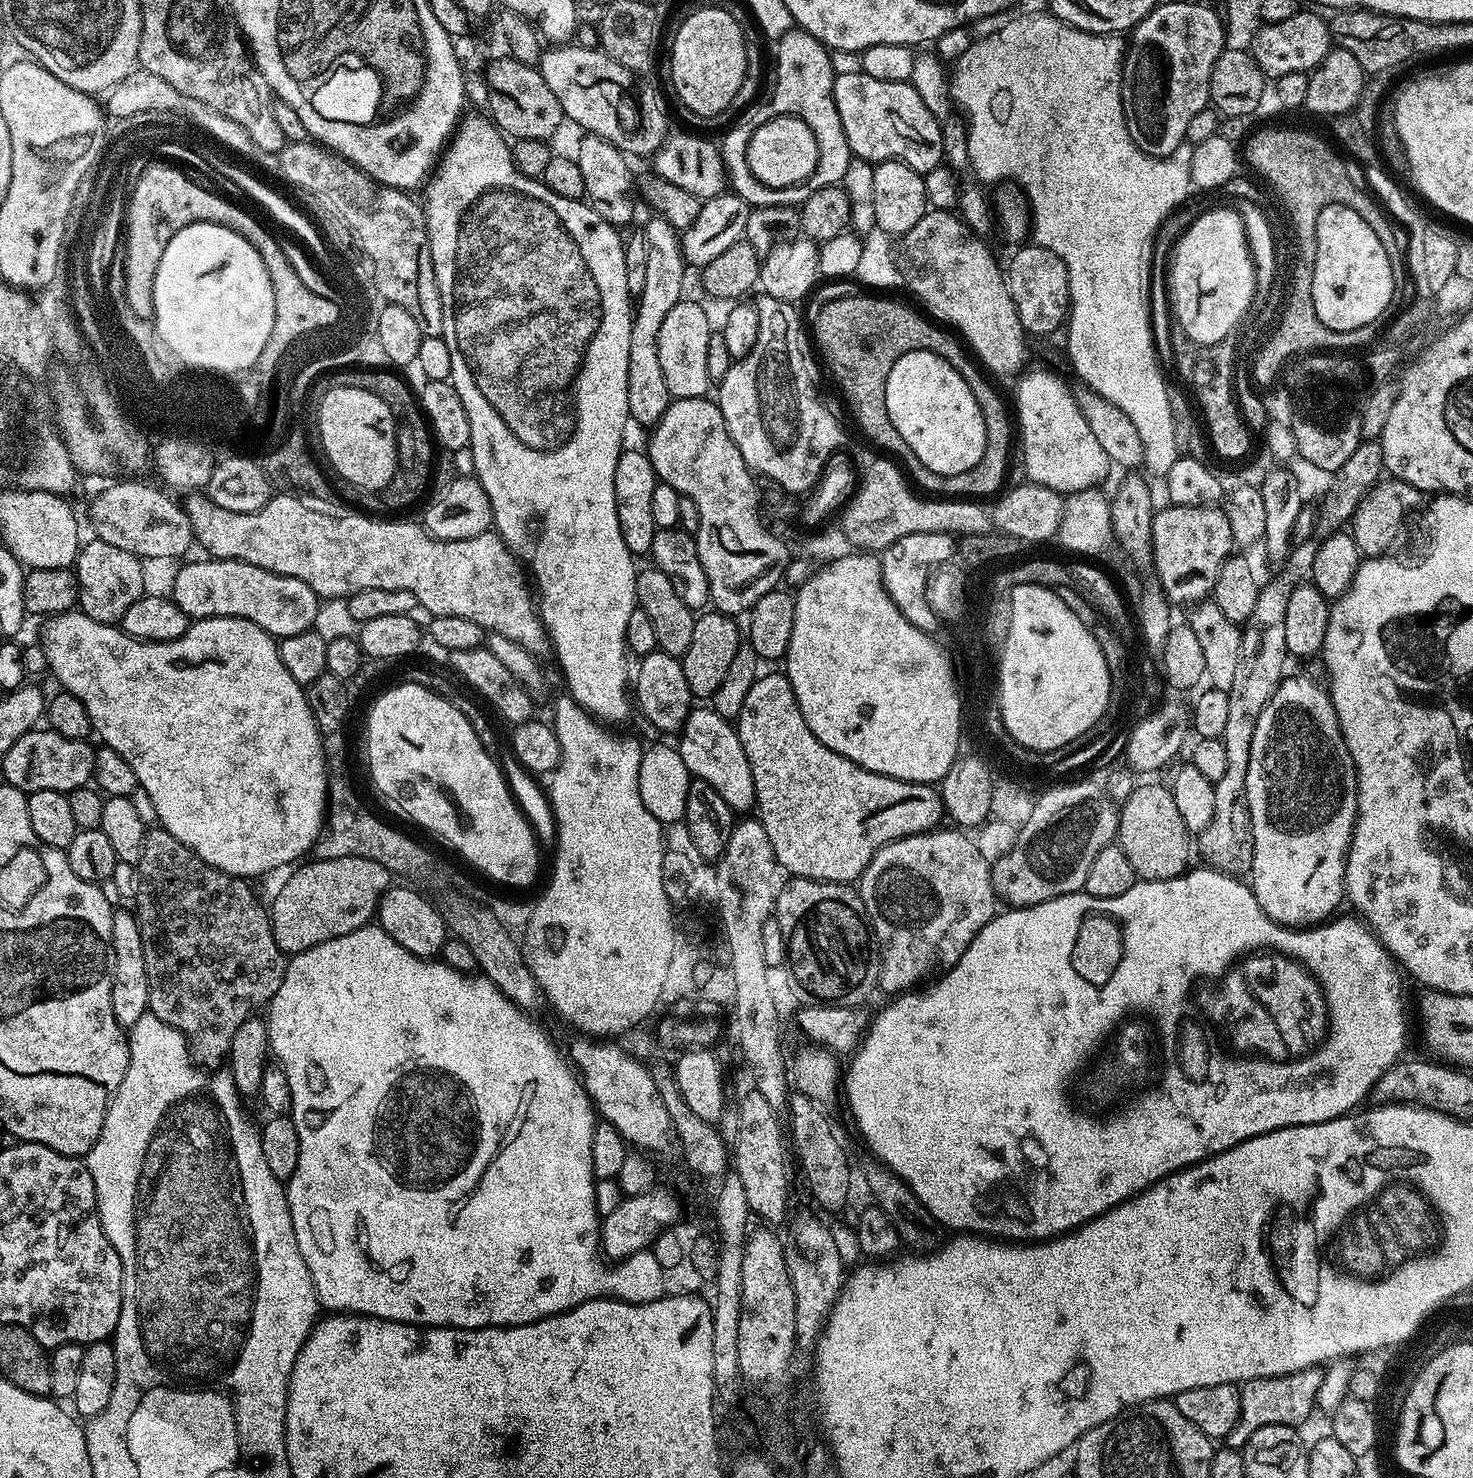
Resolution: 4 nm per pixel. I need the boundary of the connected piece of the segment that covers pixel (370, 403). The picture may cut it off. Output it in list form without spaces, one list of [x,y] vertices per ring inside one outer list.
[[[371,387],[332,389],[318,401],[320,444],[332,468],[356,488],[382,490],[396,473],[396,420],[379,391]]]

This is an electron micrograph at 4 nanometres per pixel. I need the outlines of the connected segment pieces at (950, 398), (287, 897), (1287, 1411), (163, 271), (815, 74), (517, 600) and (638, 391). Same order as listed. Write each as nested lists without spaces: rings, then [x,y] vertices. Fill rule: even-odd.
[[[907,352],[894,362],[894,370],[890,370],[890,378],[886,378],[886,410],[890,410],[890,422],[894,422],[894,430],[906,438],[906,446],[910,446],[913,456],[921,460],[932,472],[943,476],[957,476],[970,470],[982,458],[986,446],[986,430],[984,419],[978,410],[978,402],[974,402],[974,394],[970,386],[938,354],[933,352]]]
[[[335,856],[332,860],[313,859],[313,864],[305,868],[297,867],[292,877],[280,888],[280,893],[270,903],[270,919],[272,921],[272,933],[285,954],[305,952],[322,942],[330,942],[334,938],[342,938],[359,928],[369,927],[373,923],[380,907],[380,900],[384,893],[393,887],[393,873],[386,870],[378,862],[370,858],[358,858],[357,856]]]
[[[1301,1372],[1247,1381],[1240,1388],[1240,1406],[1232,1427],[1228,1429],[1227,1447],[1243,1449],[1250,1434],[1254,1434],[1254,1430],[1262,1430],[1262,1426],[1275,1424],[1297,1426],[1302,1423],[1316,1405],[1318,1388],[1318,1380],[1310,1380],[1310,1374],[1301,1374]]]
[[[193,223],[168,236],[166,250],[158,262],[152,283],[151,319],[160,327],[178,356],[201,367],[231,371],[258,362],[266,340],[274,326],[270,326],[270,312],[275,304],[266,302],[266,286],[258,286],[258,270],[246,270],[246,254],[255,247],[246,246],[247,239],[224,225]]]
[[[803,30],[788,32],[777,48],[780,49],[776,52],[776,82],[770,88],[770,95],[776,99],[776,116],[780,116],[780,104],[788,104],[788,108],[792,108],[792,116],[803,117],[818,142],[818,174],[811,172],[803,183],[796,184],[796,190],[816,186],[818,180],[823,188],[839,185],[846,174],[850,153],[832,97],[834,73],[829,49]],[[780,92],[796,92],[796,96],[780,96]]]
[[[276,494],[271,500],[266,502],[266,506],[262,506],[257,512],[230,512],[221,510],[216,512],[212,508],[208,508],[208,518],[204,518],[206,512],[200,510],[186,510],[187,514],[194,514],[192,519],[192,528],[197,539],[204,543],[204,548],[209,557],[217,560],[241,560],[247,564],[258,566],[267,572],[277,572],[280,576],[289,576],[290,578],[298,578],[302,582],[306,582],[306,586],[310,586],[316,591],[317,597],[324,596],[341,596],[347,598],[358,594],[358,590],[410,590],[410,594],[416,596],[416,603],[421,609],[425,608],[428,614],[432,616],[461,616],[462,618],[470,618],[470,622],[474,622],[479,628],[498,632],[510,638],[514,642],[518,642],[523,648],[536,650],[540,643],[545,643],[546,633],[543,625],[540,623],[537,613],[534,611],[534,602],[528,598],[530,590],[524,586],[526,578],[520,574],[517,559],[513,556],[508,548],[504,547],[503,540],[496,535],[495,531],[489,530],[478,534],[474,538],[462,538],[461,540],[435,540],[434,537],[428,535],[419,523],[411,524],[408,520],[371,520],[368,516],[331,516],[328,510],[321,510],[316,506],[309,506],[299,496],[291,494]]]
[[[668,240],[653,243],[646,258],[646,286],[642,286],[642,294],[635,301],[632,329],[630,330],[630,362],[628,363],[628,415],[633,421],[651,425],[660,419],[661,413],[668,408],[670,397],[666,380],[662,378],[662,366],[658,362],[658,330],[662,330],[662,322],[666,322],[666,314],[679,304],[684,292],[684,268],[686,261],[681,245],[671,244]]]

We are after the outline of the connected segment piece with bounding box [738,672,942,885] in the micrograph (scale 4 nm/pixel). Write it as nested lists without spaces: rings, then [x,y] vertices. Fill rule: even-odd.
[[[776,672],[770,673],[769,676],[757,675],[754,686],[750,686],[750,690],[746,694],[746,702],[742,702],[742,710],[738,717],[738,731],[742,746],[746,750],[746,758],[752,767],[752,781],[756,791],[755,807],[760,808],[758,819],[765,827],[767,837],[770,838],[776,862],[785,873],[788,871],[788,874],[792,876],[851,885],[853,882],[859,881],[860,875],[864,873],[870,858],[876,853],[876,849],[881,848],[884,844],[889,844],[892,840],[897,840],[902,836],[912,836],[915,832],[927,831],[941,823],[939,820],[940,816],[942,817],[942,797],[935,787],[926,784],[913,784],[911,780],[896,780],[892,776],[871,772],[858,767],[852,760],[846,759],[845,756],[839,756],[834,750],[827,748],[810,730],[810,726],[806,726],[806,718],[798,706],[796,695],[787,675],[780,673],[779,676]]]

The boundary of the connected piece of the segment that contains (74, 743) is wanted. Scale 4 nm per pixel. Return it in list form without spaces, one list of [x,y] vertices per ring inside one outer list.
[[[33,730],[18,738],[2,757],[3,779],[21,788],[24,793],[38,790],[58,790],[65,794],[85,787],[96,770],[96,752],[88,740],[71,740],[51,730]]]

